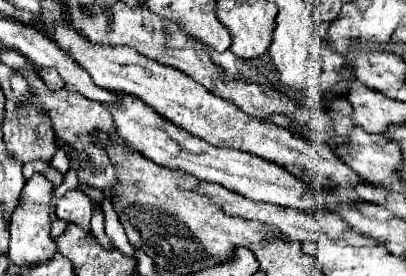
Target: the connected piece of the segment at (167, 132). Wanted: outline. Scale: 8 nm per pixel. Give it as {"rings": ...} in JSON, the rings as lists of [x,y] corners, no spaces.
{"rings":[[[117,93],[117,95],[119,95],[119,103],[105,105],[113,117],[113,125],[117,133],[129,147],[139,151],[143,157],[155,161],[157,165],[189,171],[191,175],[197,175],[197,179],[201,181],[219,183],[227,187],[229,191],[235,191],[253,201],[295,207],[299,211],[315,211],[319,207],[319,201],[327,201],[329,197],[329,193],[323,193],[319,195],[321,199],[317,199],[309,191],[309,187],[303,187],[303,183],[297,183],[293,175],[289,175],[287,171],[281,171],[281,167],[277,167],[275,163],[265,163],[265,159],[257,159],[255,155],[249,155],[245,151],[213,147],[207,141],[189,135],[185,129],[157,115],[149,105],[145,105],[135,95],[125,95],[125,93]]]}

